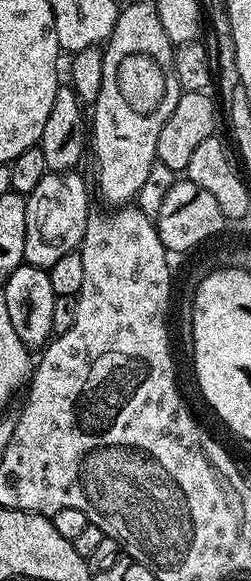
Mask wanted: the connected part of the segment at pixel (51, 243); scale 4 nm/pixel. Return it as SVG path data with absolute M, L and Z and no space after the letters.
M79 172L45 173L34 191L26 194L26 247L24 261L27 264L48 269L62 255L77 252L84 242L88 206L88 185L79 177Z

